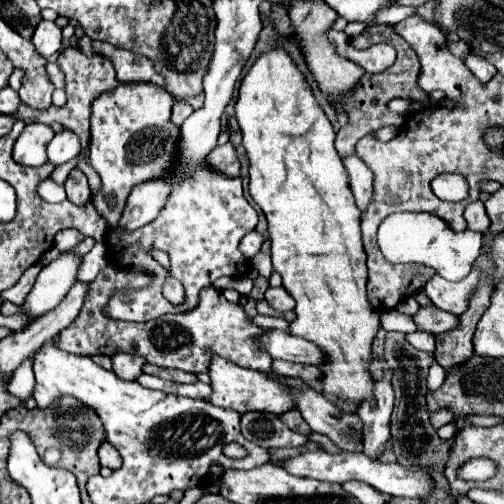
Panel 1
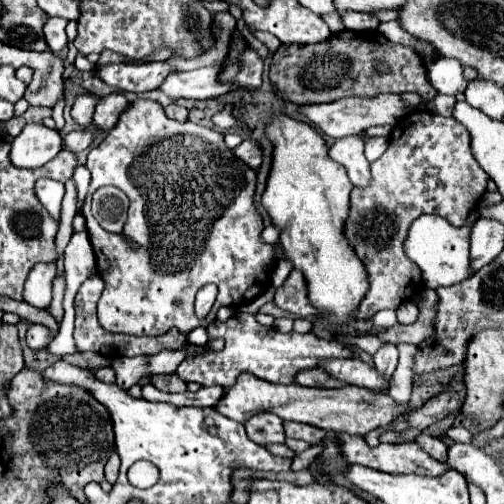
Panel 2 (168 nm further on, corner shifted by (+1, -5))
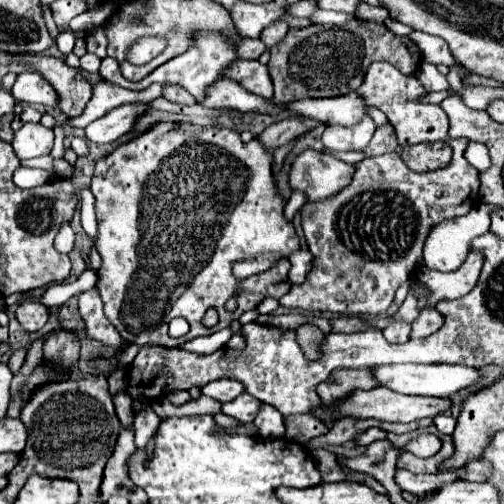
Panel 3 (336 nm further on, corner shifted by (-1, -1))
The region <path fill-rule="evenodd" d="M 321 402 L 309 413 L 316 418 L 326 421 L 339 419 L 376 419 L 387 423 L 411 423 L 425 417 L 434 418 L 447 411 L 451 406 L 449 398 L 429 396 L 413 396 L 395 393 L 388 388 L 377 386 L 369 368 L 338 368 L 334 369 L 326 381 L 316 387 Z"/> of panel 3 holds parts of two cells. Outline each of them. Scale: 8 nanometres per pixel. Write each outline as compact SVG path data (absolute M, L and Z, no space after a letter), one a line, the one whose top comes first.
M338 368L316 387L316 392L321 402L333 404L333 401L347 397L351 391L370 390L376 386L369 368Z
M376 386L370 390L356 389L351 391L347 397L333 401L333 404L319 404L309 413L315 415L316 418L326 421L339 421L339 419L376 419L387 423L411 423L411 421L419 421L425 417L434 418L436 415L447 411L451 406L449 398L438 398L429 396L413 396L395 393L388 388Z

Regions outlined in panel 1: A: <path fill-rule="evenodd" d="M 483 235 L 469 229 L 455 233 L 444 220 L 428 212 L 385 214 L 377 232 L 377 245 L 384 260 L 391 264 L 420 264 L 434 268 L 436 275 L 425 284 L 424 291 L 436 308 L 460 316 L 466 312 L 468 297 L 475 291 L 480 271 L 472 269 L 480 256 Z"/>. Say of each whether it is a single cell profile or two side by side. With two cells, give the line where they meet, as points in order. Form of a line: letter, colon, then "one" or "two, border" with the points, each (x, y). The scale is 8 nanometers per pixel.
A: two, border (472, 269), (465, 277), (456, 281), (450, 281), (440, 275), (436, 275)

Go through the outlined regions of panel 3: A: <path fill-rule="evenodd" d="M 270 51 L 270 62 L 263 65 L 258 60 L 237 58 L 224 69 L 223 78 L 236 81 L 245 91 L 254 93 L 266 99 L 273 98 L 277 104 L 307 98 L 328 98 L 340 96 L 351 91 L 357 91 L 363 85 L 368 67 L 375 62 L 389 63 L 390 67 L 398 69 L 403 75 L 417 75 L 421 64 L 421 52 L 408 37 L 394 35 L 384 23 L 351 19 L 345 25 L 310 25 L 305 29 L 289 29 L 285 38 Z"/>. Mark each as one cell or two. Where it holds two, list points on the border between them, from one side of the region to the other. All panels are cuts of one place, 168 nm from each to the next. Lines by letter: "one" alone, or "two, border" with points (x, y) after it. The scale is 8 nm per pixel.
A: two, border (267, 66), (267, 73), (272, 83), (273, 97)

